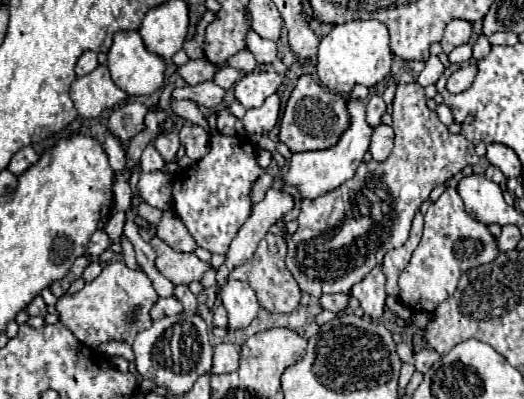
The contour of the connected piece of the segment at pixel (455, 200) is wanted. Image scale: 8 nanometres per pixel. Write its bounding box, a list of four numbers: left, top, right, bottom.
[399,187,499,313]

